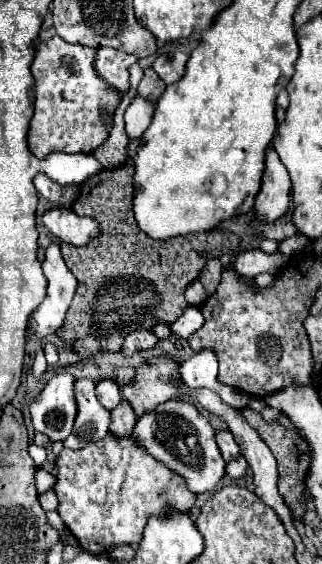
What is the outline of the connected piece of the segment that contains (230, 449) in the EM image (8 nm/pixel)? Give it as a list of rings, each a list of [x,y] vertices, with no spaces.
[[[217,430],[215,432],[215,440],[217,440],[217,446],[219,446],[225,462],[229,462],[229,460],[239,456],[239,446],[233,440],[233,434],[229,430]]]

